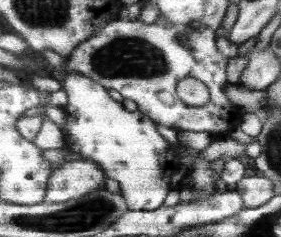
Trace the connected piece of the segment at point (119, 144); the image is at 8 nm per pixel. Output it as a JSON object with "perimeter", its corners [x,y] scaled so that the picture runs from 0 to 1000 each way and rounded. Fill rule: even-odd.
{"perimeter":[[[238,312],[221,367],[242,401],[224,549],[238,633],[331,675],[374,713],[377,747],[420,764],[459,886],[544,890],[573,873],[605,806],[605,772],[587,764],[591,709],[630,646],[559,557],[562,523],[495,464],[459,468],[388,401],[384,376],[317,325]]]}

